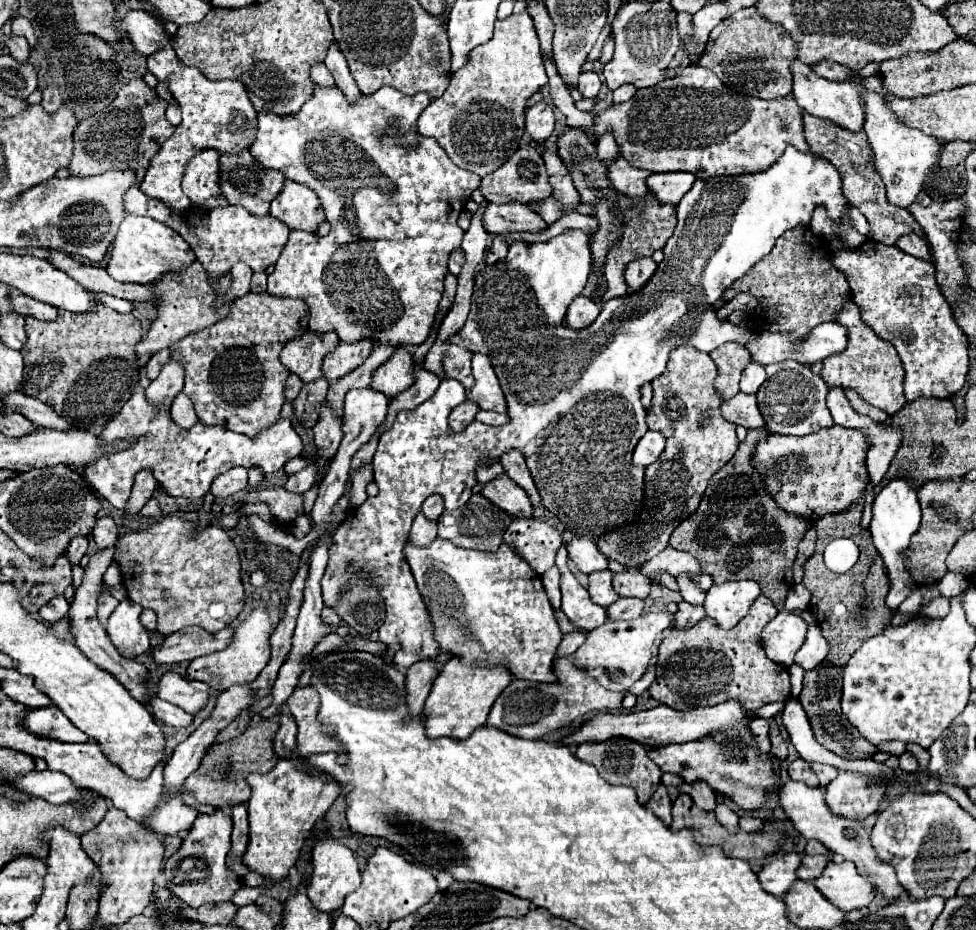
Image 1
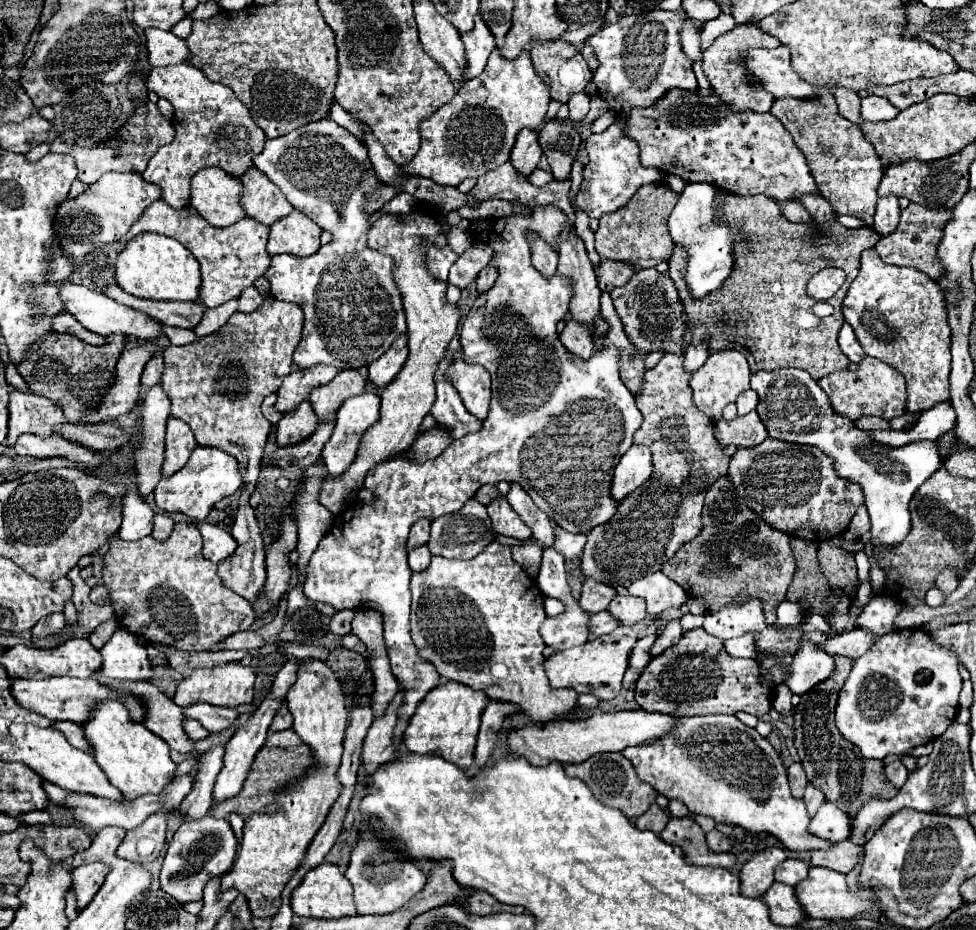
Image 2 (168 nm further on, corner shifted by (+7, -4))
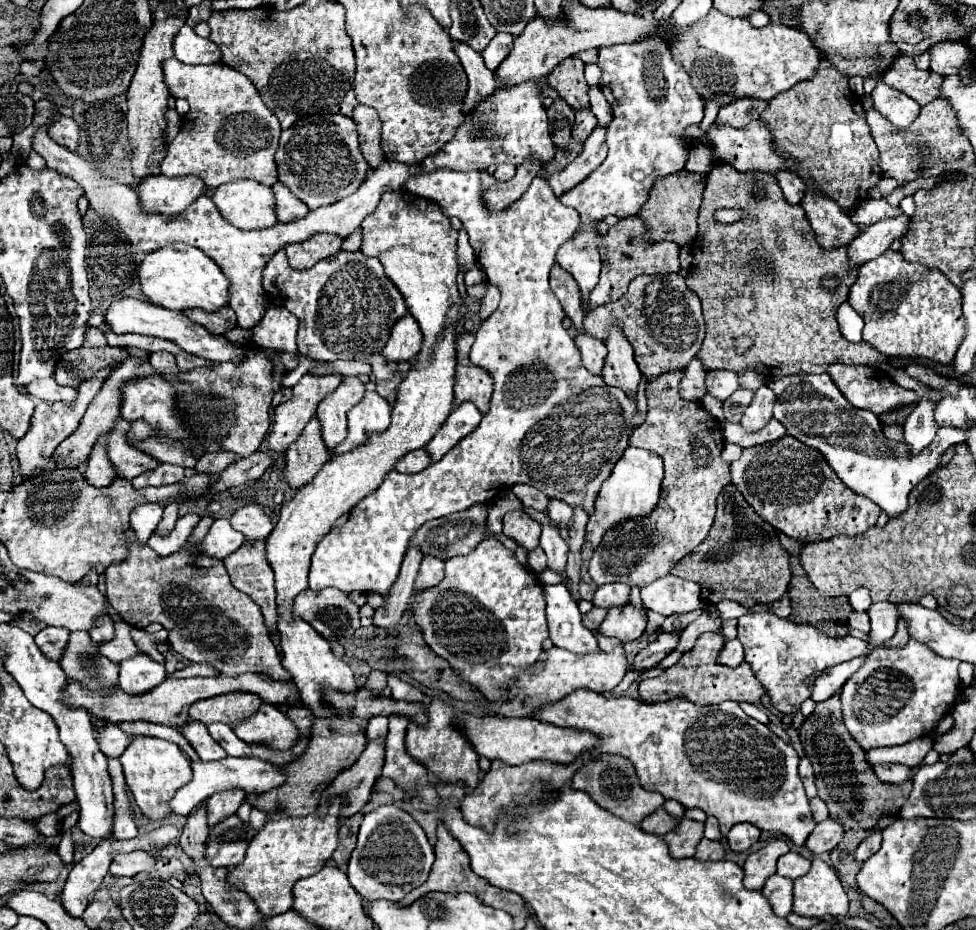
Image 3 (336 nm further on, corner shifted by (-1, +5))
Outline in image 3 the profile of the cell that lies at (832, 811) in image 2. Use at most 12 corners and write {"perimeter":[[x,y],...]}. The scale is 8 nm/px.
{"perimeter":[[829,817],[807,837],[805,847],[821,855],[843,839],[841,825]]}

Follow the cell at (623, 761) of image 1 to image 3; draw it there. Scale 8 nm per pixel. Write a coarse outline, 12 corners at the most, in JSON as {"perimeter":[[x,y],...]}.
{"perimeter":[[629,759],[585,763],[571,787],[639,825],[665,803]]}

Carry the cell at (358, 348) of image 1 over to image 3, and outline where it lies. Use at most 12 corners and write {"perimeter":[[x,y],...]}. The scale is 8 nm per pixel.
{"perimeter":[[347,377],[317,407],[321,437],[331,455],[347,437],[347,411],[365,393]]}

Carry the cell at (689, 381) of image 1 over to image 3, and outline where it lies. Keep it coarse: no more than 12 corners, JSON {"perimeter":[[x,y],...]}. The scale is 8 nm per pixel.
{"perimeter":[[647,383],[629,445],[663,459],[649,519],[605,535],[597,585],[643,587],[707,537],[731,483],[721,425],[679,395]]}

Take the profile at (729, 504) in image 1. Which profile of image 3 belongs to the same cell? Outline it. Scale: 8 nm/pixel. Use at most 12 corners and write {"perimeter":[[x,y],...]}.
{"perimeter":[[737,487],[671,573],[707,605],[777,601],[789,553]]}

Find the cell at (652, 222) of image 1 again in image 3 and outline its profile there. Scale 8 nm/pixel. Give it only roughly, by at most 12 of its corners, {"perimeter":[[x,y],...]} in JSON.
{"perimeter":[[707,175],[659,179],[645,209],[649,237],[681,247],[697,235]]}

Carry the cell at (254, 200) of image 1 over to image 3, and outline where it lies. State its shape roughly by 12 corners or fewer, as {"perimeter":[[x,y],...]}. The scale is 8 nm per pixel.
{"perimeter":[[273,185],[275,211],[281,223],[309,213],[285,185]]}

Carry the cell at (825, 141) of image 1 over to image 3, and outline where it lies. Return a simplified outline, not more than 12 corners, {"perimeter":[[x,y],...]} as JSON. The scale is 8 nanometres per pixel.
{"perimeter":[[823,57],[761,119],[843,211],[883,177],[861,97]]}

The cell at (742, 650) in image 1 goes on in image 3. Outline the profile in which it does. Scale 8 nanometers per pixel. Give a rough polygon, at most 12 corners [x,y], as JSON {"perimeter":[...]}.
{"perimeter":[[703,633],[695,649],[639,683],[643,703],[689,699],[757,703],[765,695],[745,661],[717,663],[725,641]]}

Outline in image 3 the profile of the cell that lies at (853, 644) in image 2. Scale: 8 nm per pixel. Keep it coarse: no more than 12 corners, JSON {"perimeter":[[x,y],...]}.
{"perimeter":[[771,613],[739,617],[745,661],[791,725],[821,673],[867,653]]}

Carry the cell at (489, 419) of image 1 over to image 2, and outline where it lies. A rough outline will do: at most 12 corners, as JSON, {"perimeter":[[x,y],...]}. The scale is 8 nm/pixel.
{"perimeter":[[459,334],[447,346],[435,372],[437,400],[431,408],[453,438],[481,430],[447,378],[461,350]]}

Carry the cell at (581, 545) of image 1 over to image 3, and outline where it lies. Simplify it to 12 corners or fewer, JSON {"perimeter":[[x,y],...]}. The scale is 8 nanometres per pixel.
{"perimeter":[[551,499],[547,515],[553,523],[567,527],[573,515],[561,499]]}

